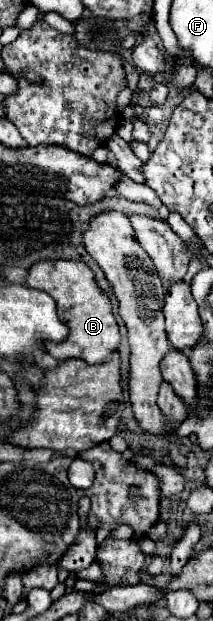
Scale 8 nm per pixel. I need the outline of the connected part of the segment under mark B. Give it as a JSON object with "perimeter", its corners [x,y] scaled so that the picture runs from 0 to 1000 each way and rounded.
{"perimeter":[[[188,420],[150,427],[131,440],[122,459],[160,465],[216,469],[272,491],[282,514],[329,527],[329,539],[300,552],[244,552],[216,559],[216,565],[254,578],[385,578],[423,588],[479,585],[498,575],[554,565],[563,556],[563,527],[526,504],[526,485],[516,478],[469,465],[469,459],[441,449],[432,433],[394,420]]]}

